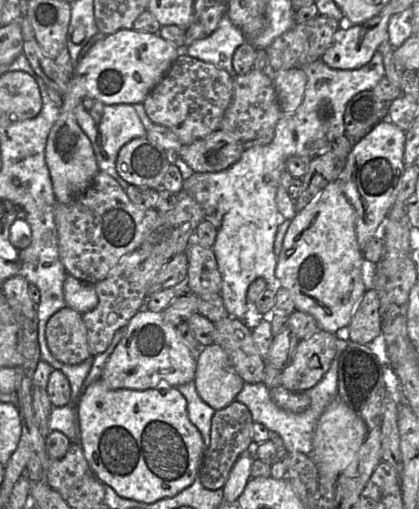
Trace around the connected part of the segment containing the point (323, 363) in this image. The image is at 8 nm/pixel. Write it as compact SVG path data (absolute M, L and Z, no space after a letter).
M318 329L310 337L300 340L291 363L282 370L281 385L292 392L305 392L314 387L330 368L337 339L336 334Z

